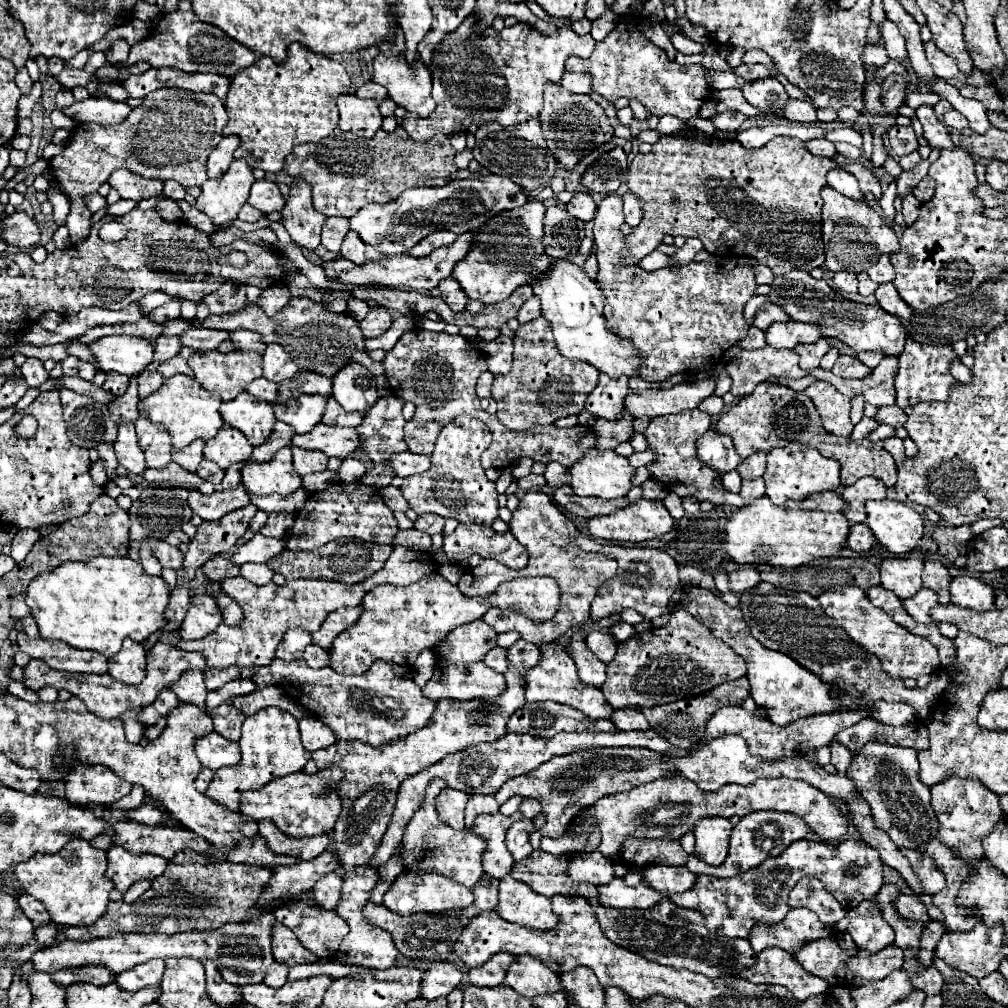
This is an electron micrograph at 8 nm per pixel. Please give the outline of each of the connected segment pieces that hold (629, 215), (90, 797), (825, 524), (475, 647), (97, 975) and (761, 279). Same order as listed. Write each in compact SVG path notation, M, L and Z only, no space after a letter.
M626 192L622 196L624 200L624 220L630 228L640 224L640 200L636 200L636 196L632 196L630 192Z
M76 764L66 776L66 800L80 806L114 804L130 792L132 784L120 780L102 765Z
M822 492L810 500L790 500L776 506L762 496L750 506L736 510L726 526L726 552L740 566L798 568L814 558L836 556L844 546L850 522L844 516L846 500L836 492Z
M484 620L464 624L448 632L448 636L436 644L434 654L440 664L458 664L458 662L478 662L486 656L488 650L496 648L496 630Z
M86 964L86 966L78 966L78 968L72 968L72 970L64 970L64 972L54 972L50 974L52 980L56 980L56 984L72 984L72 982L90 982L90 984L96 984L96 986L106 986L106 984L112 984L116 974L112 970L108 970L106 966L100 966L100 964Z
M752 264L752 272L754 272L754 278L756 278L756 284L772 284L774 280L774 274L768 266L764 264Z

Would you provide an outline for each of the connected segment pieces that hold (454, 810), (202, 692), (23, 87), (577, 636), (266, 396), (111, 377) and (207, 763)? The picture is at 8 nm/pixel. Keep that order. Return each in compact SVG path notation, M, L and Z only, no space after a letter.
M444 788L436 798L438 818L444 820L446 826L454 830L464 830L464 806L468 802L468 794Z
M194 668L186 670L170 688L178 696L180 702L204 708L204 700L206 700L208 692L206 692L204 678L202 678L200 670L194 670Z
M22 68L18 74L16 74L16 86L20 88L22 94L30 94L30 88L32 88L32 80L26 72L26 68Z
M574 632L572 640L572 658L578 666L578 676L584 684L600 688L606 680L606 666L590 652L590 648L584 644L584 636L580 632Z
M256 378L254 382L250 382L250 384L244 386L244 392L254 394L254 396L258 396L260 400L274 402L274 400L276 400L276 382L270 382L270 380L266 380L266 378Z
M106 372L106 382L102 384L102 388L104 388L106 392L114 394L114 396L120 396L120 394L126 392L128 380L130 380L128 376L120 376L120 374L116 374L116 372Z
M212 732L196 740L196 756L204 768L218 770L224 766L236 766L240 762L238 742L224 740L220 734Z

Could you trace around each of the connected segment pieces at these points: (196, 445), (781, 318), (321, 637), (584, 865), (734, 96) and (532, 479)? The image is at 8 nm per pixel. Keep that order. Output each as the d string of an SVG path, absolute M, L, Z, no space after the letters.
M194 440L186 448L174 450L172 452L172 462L176 462L182 468L186 468L188 472L196 472L198 464L202 460L202 448L204 448L204 440Z
M764 302L758 310L756 310L756 316L754 316L754 326L764 330L768 324L774 324L774 322L786 322L788 316L784 316L784 310L782 308L776 308L776 304L770 304L770 302Z
M356 606L356 608L340 608L332 614L328 614L328 618L324 620L324 624L320 626L318 632L312 634L312 644L328 650L332 640L344 632L346 628L350 628L362 614L362 606Z
M592 852L590 856L578 856L578 860L572 860L574 864L568 864L568 876L572 880L580 882L592 882L596 886L608 884L608 880L614 878L614 866L610 860L604 860L600 852Z
M730 88L720 91L719 94L720 102L731 111L738 111L743 113L747 117L756 116L762 114L762 110L751 106L746 102L743 94L739 88Z
M530 474L524 478L520 478L517 480L518 486L522 488L522 490L536 490L540 488L540 486L544 486L546 484L546 480L543 475Z

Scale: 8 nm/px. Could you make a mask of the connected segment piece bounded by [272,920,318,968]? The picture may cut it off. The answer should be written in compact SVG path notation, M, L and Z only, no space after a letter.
M277 920L272 926L272 954L274 954L276 962L280 962L288 968L292 968L296 964L312 964L318 960L318 956L312 956L300 944L300 940L296 940L296 936Z

